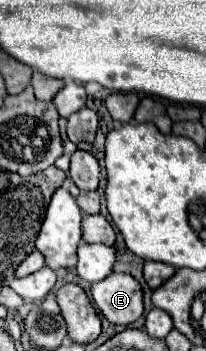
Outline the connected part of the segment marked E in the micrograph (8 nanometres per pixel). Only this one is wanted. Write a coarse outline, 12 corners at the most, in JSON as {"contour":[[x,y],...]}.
{"contour":[[109,274],[91,298],[111,322],[129,326],[143,314],[141,284]]}

